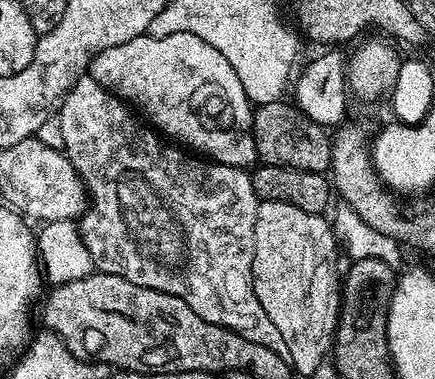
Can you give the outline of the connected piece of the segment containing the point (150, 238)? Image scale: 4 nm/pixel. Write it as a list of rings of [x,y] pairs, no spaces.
[[[85,74],[74,86],[71,94],[68,96],[67,107],[73,110],[73,123],[77,126],[77,135],[81,138],[81,143],[85,146],[86,153],[89,154],[90,165],[97,170],[98,175],[98,179],[91,183],[91,202],[88,204],[85,214],[79,220],[81,238],[84,239],[87,249],[93,254],[96,266],[102,272],[111,275],[122,275],[123,278],[130,279],[131,281],[139,278],[144,280],[144,283],[153,284],[154,287],[169,288],[169,291],[182,291],[187,295],[197,295],[199,296],[199,305],[202,305],[203,309],[207,311],[205,315],[206,320],[217,324],[225,324],[226,327],[250,336],[257,343],[276,348],[278,346],[277,342],[281,338],[283,339],[283,332],[278,327],[276,321],[270,317],[269,310],[262,305],[261,296],[257,294],[255,286],[257,217],[259,214],[259,202],[257,203],[257,199],[259,200],[259,195],[255,190],[255,183],[251,178],[250,172],[248,175],[245,172],[248,170],[242,169],[240,166],[214,161],[209,157],[198,157],[196,154],[182,149],[176,142],[162,137],[152,126],[149,126],[150,128],[144,127],[133,116],[134,108],[126,100],[122,99],[120,95],[104,87],[98,79],[94,79],[92,74]]]

